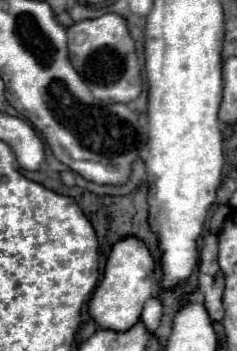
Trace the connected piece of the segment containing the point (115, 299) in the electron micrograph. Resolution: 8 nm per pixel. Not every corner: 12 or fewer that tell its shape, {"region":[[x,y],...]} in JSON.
{"region":[[134,235],[112,247],[90,315],[128,331],[154,295],[154,257]]}

